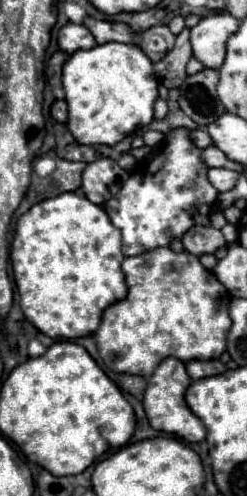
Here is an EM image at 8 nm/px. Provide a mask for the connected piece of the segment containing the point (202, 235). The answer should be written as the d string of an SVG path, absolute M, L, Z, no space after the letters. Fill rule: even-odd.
M194 226L188 234L184 234L182 244L184 244L186 252L190 252L194 256L214 254L220 248L228 248L228 242L222 236L222 232L212 226Z

